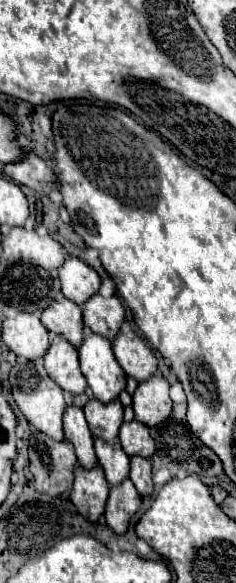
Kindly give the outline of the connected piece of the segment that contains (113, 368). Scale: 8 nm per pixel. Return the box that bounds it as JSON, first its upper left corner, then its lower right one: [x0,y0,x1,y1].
[78,335,126,401]

